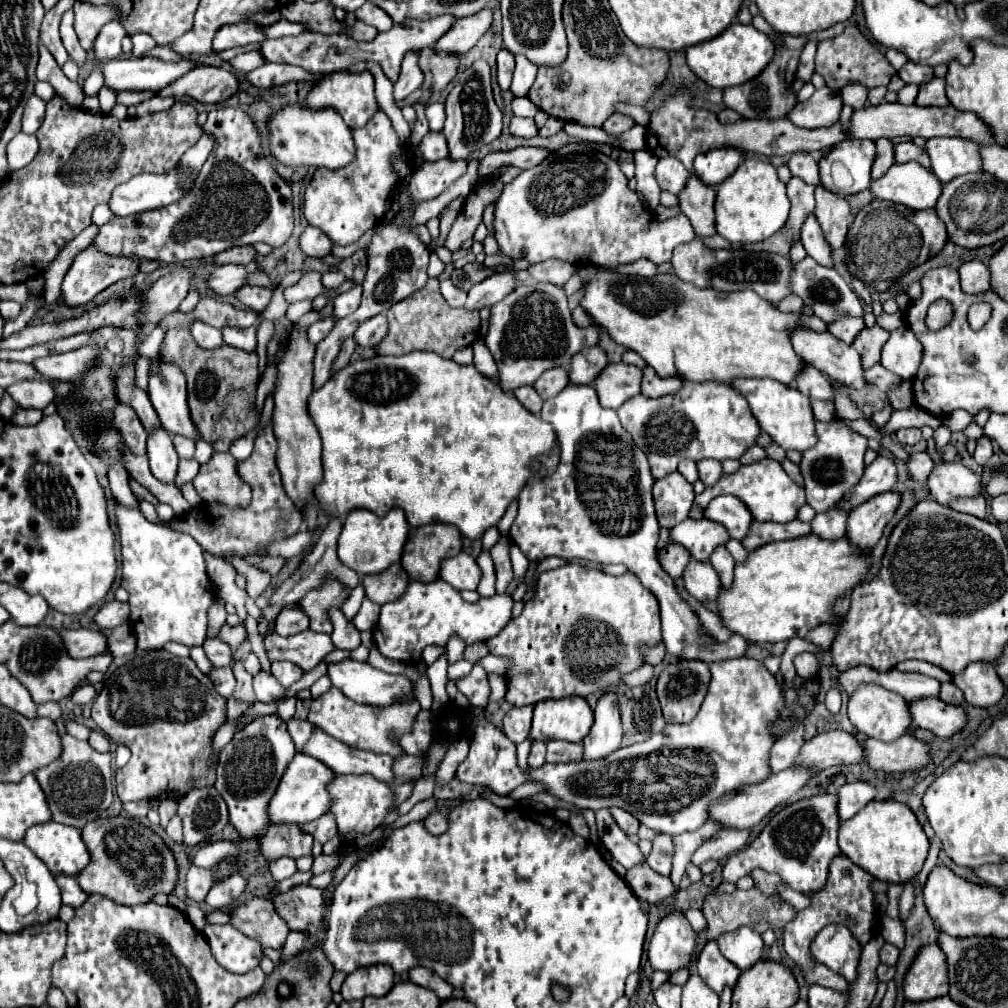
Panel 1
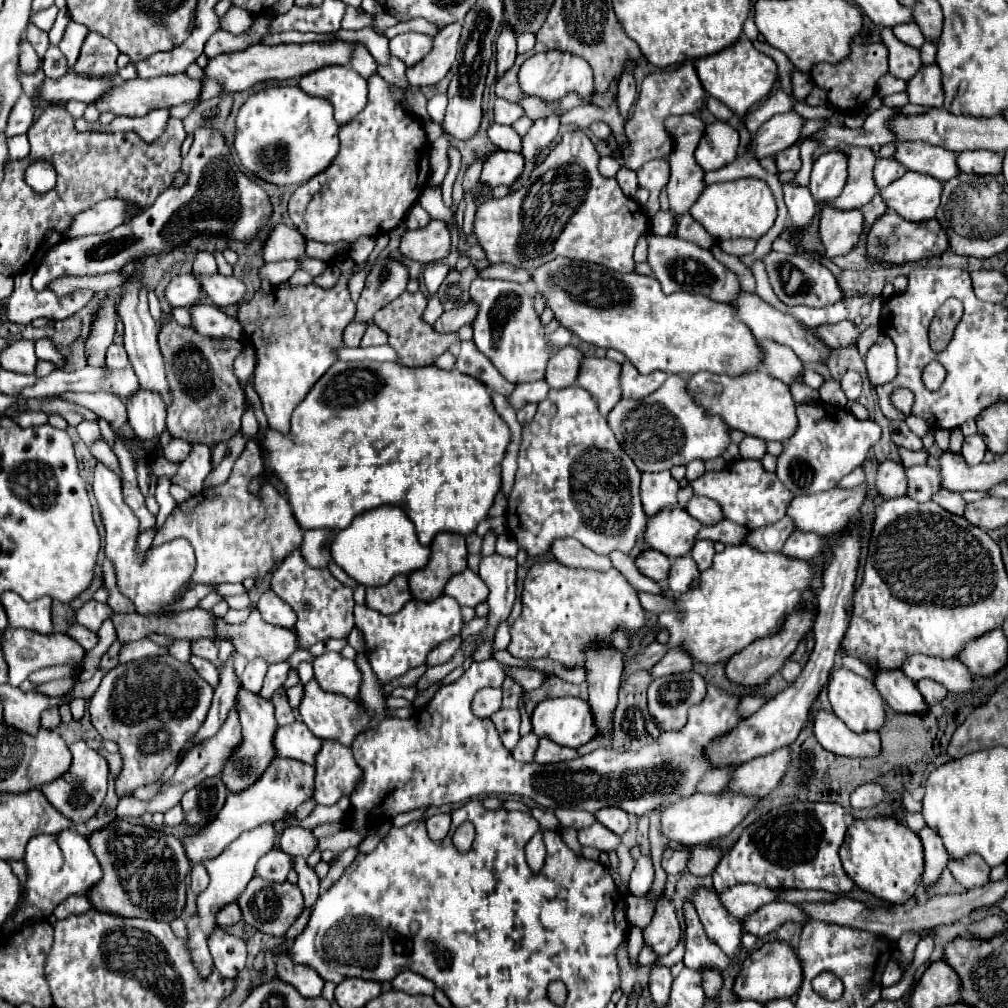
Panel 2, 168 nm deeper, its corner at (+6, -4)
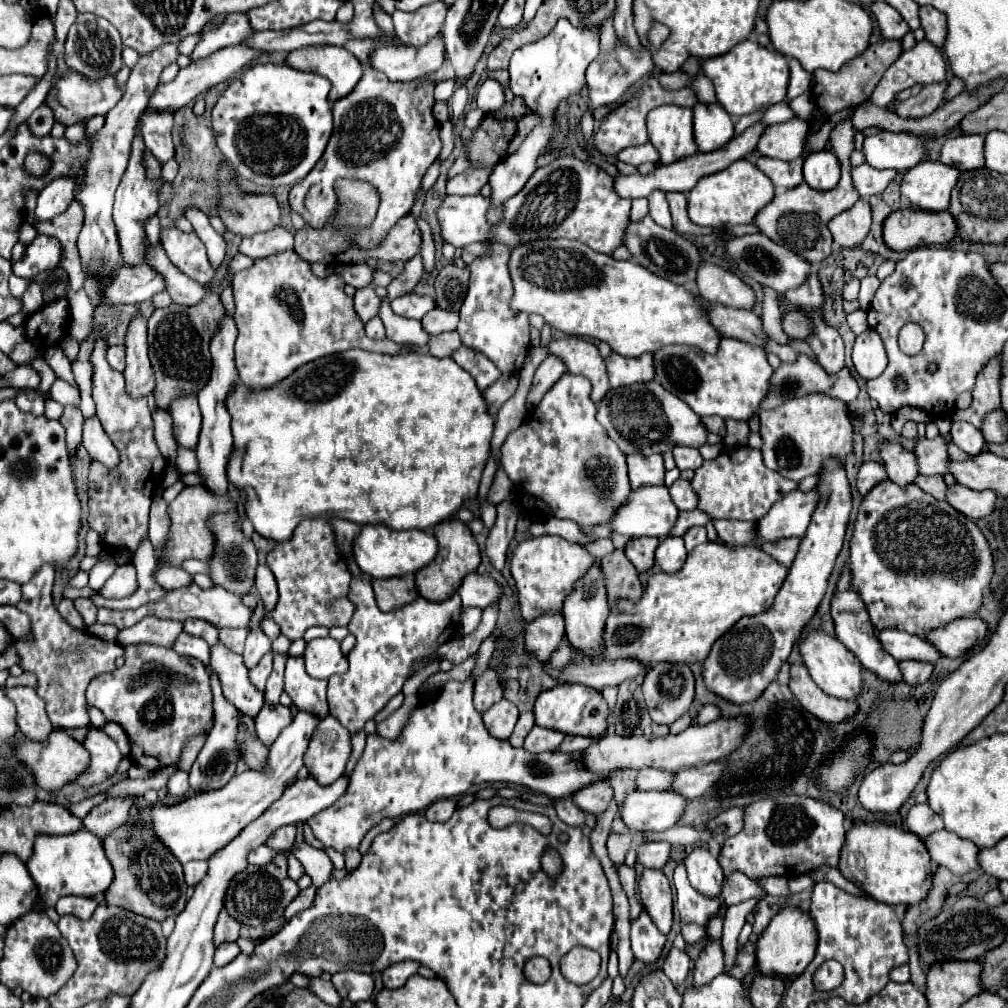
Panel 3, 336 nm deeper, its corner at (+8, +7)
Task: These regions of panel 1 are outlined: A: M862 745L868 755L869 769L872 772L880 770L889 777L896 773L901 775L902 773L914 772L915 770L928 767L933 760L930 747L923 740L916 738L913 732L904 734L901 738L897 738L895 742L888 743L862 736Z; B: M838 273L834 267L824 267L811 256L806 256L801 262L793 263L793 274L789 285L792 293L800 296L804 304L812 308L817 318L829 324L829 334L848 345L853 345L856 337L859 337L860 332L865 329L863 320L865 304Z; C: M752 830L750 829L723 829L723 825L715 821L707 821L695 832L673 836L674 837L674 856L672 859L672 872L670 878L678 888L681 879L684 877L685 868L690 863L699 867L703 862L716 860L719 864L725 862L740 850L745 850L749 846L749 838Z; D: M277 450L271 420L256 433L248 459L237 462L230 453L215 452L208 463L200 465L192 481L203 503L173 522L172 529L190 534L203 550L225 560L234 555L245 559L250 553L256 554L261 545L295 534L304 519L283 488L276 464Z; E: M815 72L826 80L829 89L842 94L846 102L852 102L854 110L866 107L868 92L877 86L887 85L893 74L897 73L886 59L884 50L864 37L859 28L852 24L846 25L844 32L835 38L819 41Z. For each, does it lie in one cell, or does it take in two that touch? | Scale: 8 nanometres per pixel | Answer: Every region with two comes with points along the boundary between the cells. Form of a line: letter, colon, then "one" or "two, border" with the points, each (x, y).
A: one
B: two, border (862, 318), (845, 314), (828, 323)
C: two, border (723, 829), (713, 833), (693, 852), (690, 858), (691, 862)
D: two, border (237, 462), (236, 472), (251, 490), (248, 504), (226, 506), (221, 502), (203, 502)
E: two, border (871, 88), (859, 81), (848, 81), (839, 91)

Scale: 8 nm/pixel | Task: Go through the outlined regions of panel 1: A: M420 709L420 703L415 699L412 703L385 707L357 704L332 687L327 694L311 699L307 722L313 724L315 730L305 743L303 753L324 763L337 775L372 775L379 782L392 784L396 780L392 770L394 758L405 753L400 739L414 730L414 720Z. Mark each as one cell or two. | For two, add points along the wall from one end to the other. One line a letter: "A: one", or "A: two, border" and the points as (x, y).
A: two, border (315, 727), (318, 726), (328, 734), (352, 747), (376, 753), (387, 753), (393, 758)

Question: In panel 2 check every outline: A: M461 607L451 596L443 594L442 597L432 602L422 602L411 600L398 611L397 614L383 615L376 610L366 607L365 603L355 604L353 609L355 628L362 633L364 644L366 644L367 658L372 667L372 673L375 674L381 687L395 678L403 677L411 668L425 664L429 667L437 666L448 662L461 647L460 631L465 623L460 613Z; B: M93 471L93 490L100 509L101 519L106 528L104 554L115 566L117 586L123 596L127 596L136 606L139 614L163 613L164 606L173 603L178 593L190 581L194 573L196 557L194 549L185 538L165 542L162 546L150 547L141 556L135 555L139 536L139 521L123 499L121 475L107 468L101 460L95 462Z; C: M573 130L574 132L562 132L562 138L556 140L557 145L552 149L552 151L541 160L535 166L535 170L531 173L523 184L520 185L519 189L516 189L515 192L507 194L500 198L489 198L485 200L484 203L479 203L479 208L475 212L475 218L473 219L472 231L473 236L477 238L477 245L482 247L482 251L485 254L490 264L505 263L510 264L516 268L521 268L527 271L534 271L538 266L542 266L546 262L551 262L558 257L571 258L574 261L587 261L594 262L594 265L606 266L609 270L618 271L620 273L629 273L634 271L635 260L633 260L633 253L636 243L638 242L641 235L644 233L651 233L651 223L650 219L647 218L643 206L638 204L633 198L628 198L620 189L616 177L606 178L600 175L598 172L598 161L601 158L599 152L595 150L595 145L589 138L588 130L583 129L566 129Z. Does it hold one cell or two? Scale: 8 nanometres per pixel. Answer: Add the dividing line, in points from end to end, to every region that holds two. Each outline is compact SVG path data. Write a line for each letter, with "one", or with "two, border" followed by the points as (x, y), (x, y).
A: two, border (459, 635), (450, 637), (436, 645), (427, 654), (427, 661)
B: one
C: one

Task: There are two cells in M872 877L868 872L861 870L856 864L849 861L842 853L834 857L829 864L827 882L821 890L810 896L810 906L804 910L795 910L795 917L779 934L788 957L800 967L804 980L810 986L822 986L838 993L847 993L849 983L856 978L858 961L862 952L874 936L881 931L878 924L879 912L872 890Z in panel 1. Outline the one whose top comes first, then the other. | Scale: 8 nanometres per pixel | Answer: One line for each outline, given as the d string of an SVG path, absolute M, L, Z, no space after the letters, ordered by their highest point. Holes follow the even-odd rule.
M840 853L829 864L827 882L821 890L810 896L810 906L804 910L796 909L794 919L788 922L788 925L784 925L783 931L779 934L782 937L784 950L788 957L800 967L802 976L808 985L822 986L838 993L847 993L848 979L815 960L812 957L811 945L820 930L832 923L843 923L847 926L860 943L861 949L869 945L872 938L881 932L880 924L878 924L880 915L876 908L876 900L874 900L872 882L874 882L874 877L849 861L846 855Z
M832 923L822 928L813 939L811 951L815 960L844 976L849 983L856 978L862 949L852 931L843 923Z

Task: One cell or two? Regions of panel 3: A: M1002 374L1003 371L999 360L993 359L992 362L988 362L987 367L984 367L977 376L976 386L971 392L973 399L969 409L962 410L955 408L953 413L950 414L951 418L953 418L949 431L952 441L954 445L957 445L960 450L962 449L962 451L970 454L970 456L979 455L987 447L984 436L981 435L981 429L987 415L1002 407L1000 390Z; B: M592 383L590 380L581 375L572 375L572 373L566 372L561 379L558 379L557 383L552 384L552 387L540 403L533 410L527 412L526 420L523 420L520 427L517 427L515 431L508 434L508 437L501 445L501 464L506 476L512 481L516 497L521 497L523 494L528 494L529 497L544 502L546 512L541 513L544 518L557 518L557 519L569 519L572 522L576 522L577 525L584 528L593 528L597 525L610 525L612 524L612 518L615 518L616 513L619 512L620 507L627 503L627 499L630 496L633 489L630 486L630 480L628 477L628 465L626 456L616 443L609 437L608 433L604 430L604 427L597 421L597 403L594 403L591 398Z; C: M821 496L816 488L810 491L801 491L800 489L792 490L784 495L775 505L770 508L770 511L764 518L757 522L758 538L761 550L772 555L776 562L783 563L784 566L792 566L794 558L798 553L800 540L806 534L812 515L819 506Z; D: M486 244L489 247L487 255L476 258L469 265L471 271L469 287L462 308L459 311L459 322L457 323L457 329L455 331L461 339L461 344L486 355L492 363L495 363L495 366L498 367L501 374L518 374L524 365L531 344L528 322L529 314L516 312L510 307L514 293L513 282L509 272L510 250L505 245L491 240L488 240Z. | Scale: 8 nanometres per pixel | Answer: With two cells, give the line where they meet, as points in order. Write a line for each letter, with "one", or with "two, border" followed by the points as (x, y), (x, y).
A: two, border (953, 420), (967, 421), (980, 430)
B: one
C: two, border (800, 538), (798, 536), (788, 536), (766, 540), (760, 544)
D: one

